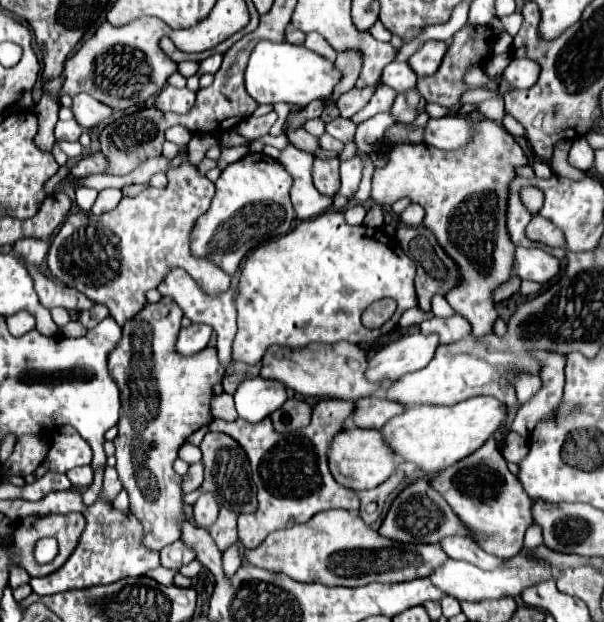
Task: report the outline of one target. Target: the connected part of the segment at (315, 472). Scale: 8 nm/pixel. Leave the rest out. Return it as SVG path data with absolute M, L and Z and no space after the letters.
M325 398L313 406L313 420L309 426L297 430L295 434L277 434L271 426L271 418L257 424L235 420L213 420L209 430L223 432L235 438L247 452L253 470L253 482L257 486L257 510L251 514L239 514L239 542L249 550L257 548L269 532L289 528L293 524L307 522L321 510L345 508L359 512L359 496L355 490L339 486L329 470L327 450L331 448L331 438L345 430L347 420L355 412L355 402Z

